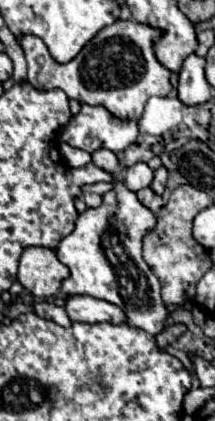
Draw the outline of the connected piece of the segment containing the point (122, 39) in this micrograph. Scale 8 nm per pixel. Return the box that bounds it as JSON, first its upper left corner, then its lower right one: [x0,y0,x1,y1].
[17,20,171,120]

